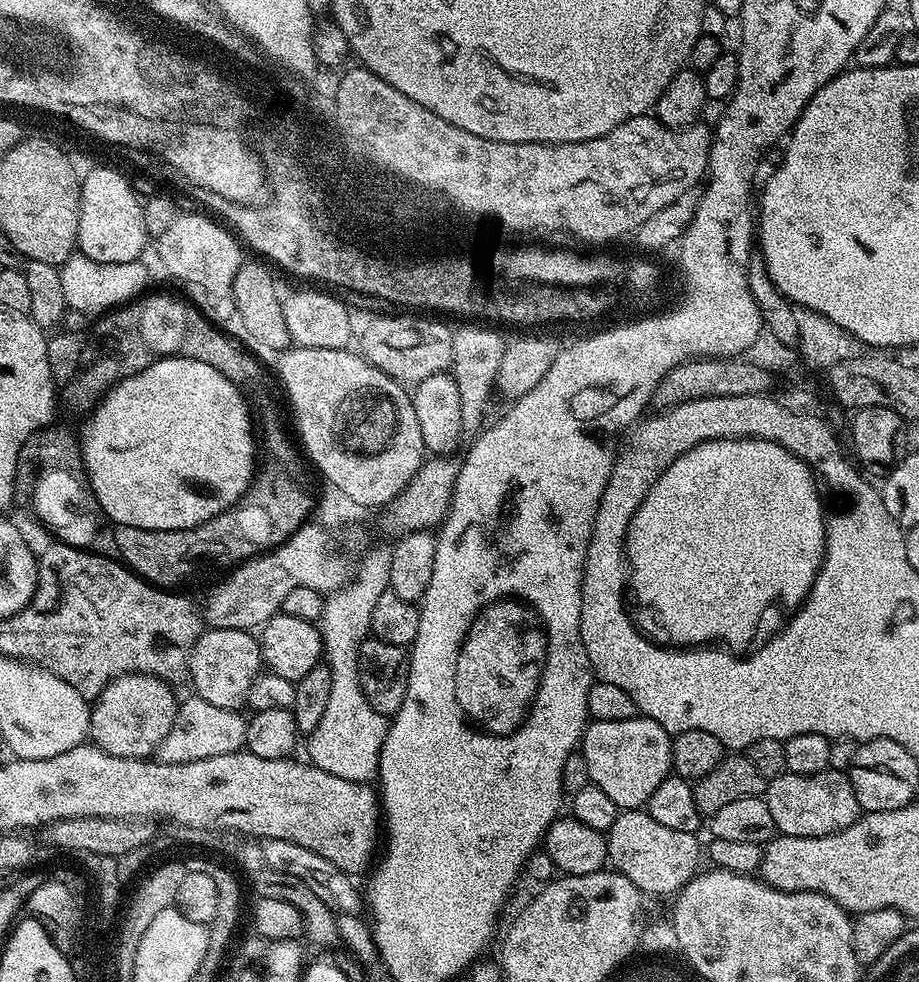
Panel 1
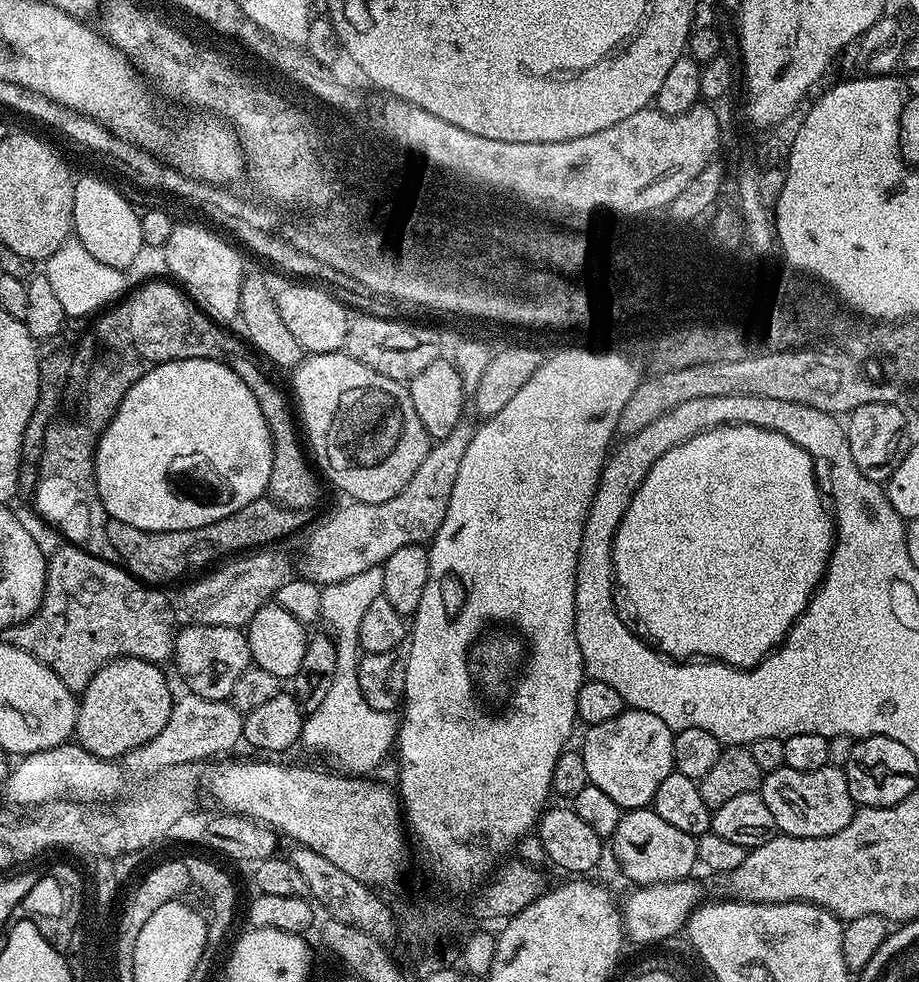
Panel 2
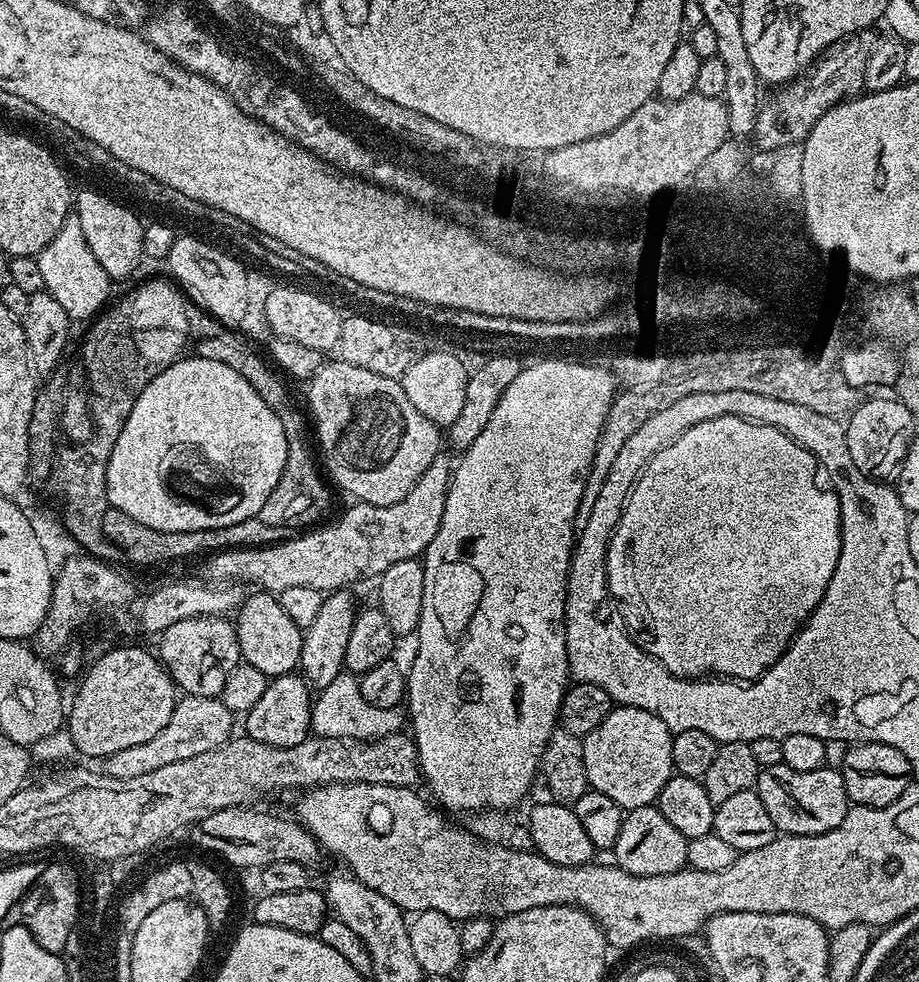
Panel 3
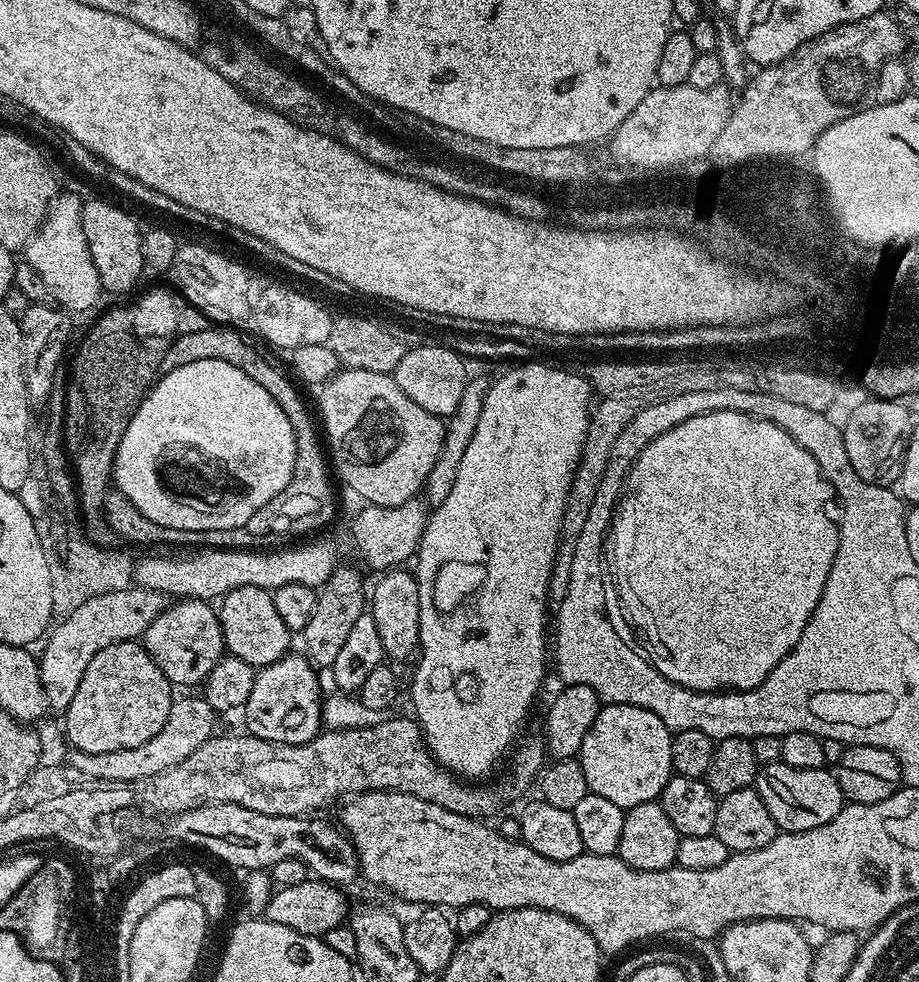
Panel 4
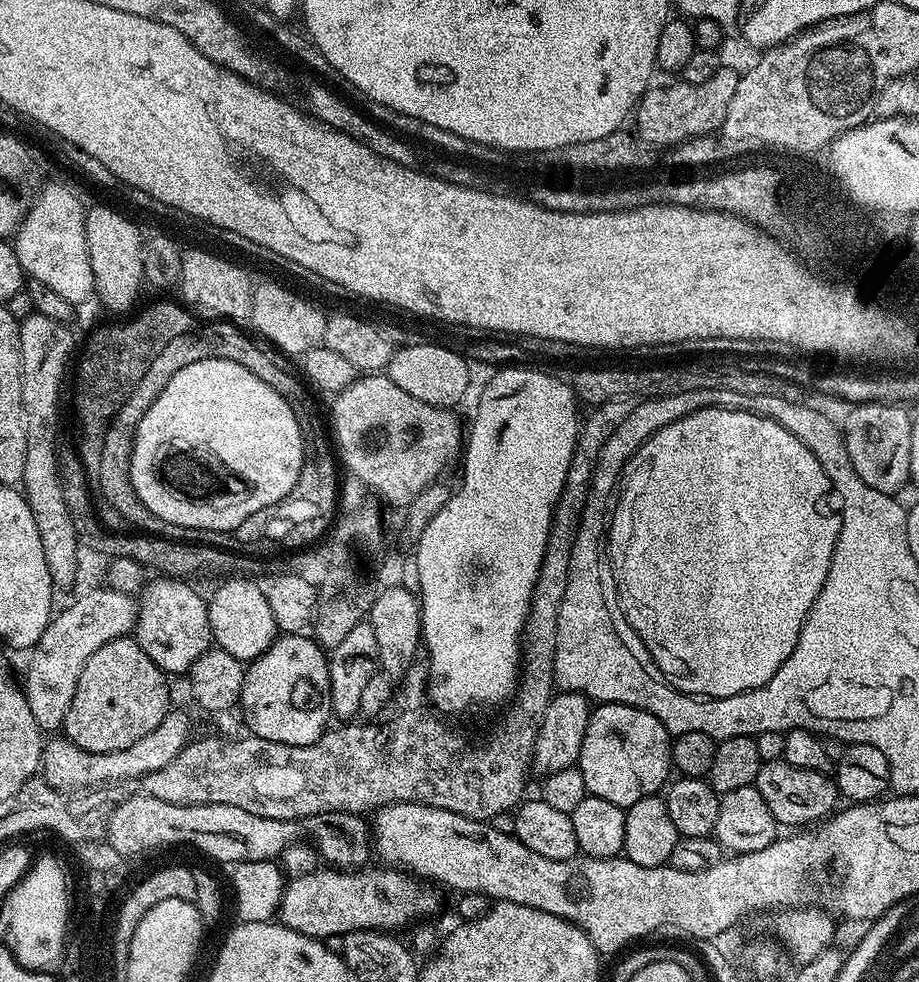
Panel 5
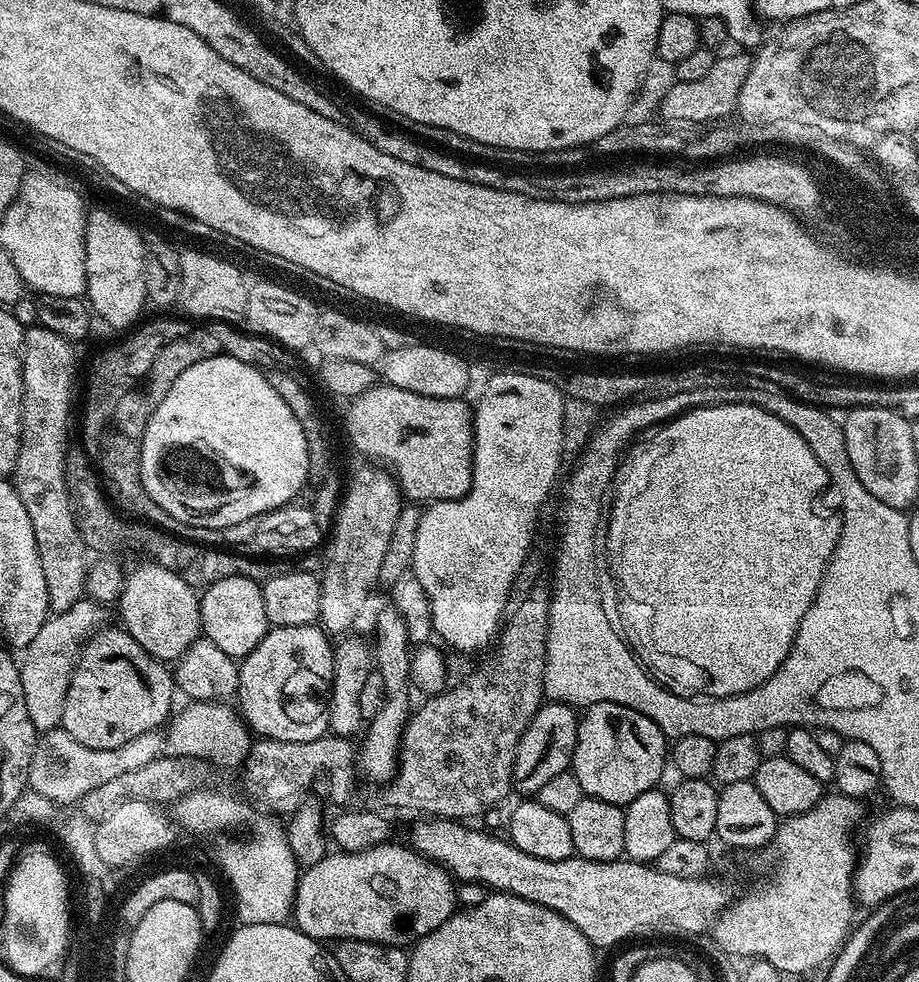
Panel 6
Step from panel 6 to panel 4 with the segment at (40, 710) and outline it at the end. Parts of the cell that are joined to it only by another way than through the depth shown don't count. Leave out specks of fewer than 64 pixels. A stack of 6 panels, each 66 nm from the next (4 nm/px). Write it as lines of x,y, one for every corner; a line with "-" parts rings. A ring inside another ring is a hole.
150,589
118,590
82,601
78,610
63,617
43,641
44,653
39,653
38,663
45,705
51,711
53,708
57,714
67,712
82,682
82,674
86,674
86,666
90,666
90,658
111,644
123,640
139,641
150,622
154,622
154,618
158,618
165,607
165,594

